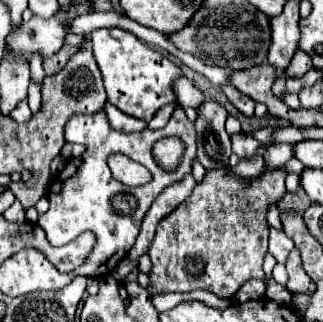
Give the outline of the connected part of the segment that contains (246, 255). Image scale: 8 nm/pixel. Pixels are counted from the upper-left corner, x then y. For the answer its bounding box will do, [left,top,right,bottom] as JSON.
[148,167,292,305]

